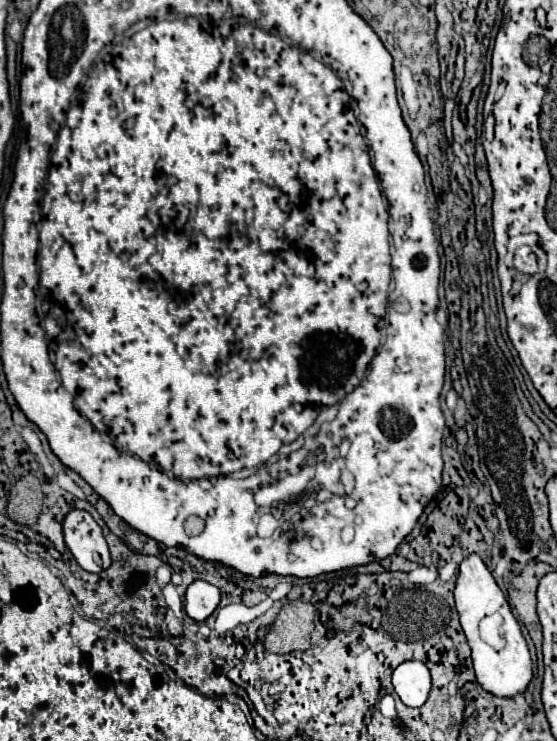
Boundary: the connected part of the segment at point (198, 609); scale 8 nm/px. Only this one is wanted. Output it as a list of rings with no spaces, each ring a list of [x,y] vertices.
[[[198,579],[188,587],[184,609],[190,619],[202,623],[216,611],[218,605],[220,605],[220,589],[214,587],[212,583]]]

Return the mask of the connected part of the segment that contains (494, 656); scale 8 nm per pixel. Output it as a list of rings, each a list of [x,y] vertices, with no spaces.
[[[470,555],[460,563],[460,575],[456,581],[454,597],[456,609],[460,613],[460,623],[471,648],[478,683],[498,697],[510,697],[526,691],[528,681],[532,679],[528,643],[522,637],[522,629],[516,617],[512,615],[504,593],[500,591],[488,567],[478,555]]]

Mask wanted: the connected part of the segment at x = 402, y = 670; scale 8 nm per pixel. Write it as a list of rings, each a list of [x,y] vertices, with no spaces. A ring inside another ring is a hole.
[[[422,661],[400,663],[392,673],[392,685],[408,707],[422,707],[430,693],[430,671]]]

